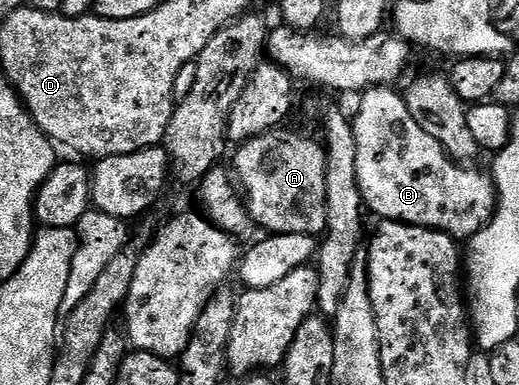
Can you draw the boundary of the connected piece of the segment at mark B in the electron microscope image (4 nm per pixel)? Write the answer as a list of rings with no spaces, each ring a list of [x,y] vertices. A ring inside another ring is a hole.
[[[393,86],[369,87],[361,92],[358,112],[352,115],[354,136],[356,137],[356,177],[360,185],[362,201],[370,211],[382,221],[411,223],[417,227],[431,227],[433,231],[444,231],[456,241],[468,241],[486,228],[496,210],[496,188],[489,174],[481,175],[473,171],[473,166],[463,165],[447,155],[436,141],[428,137],[424,129],[412,117],[405,98],[394,92]]]

